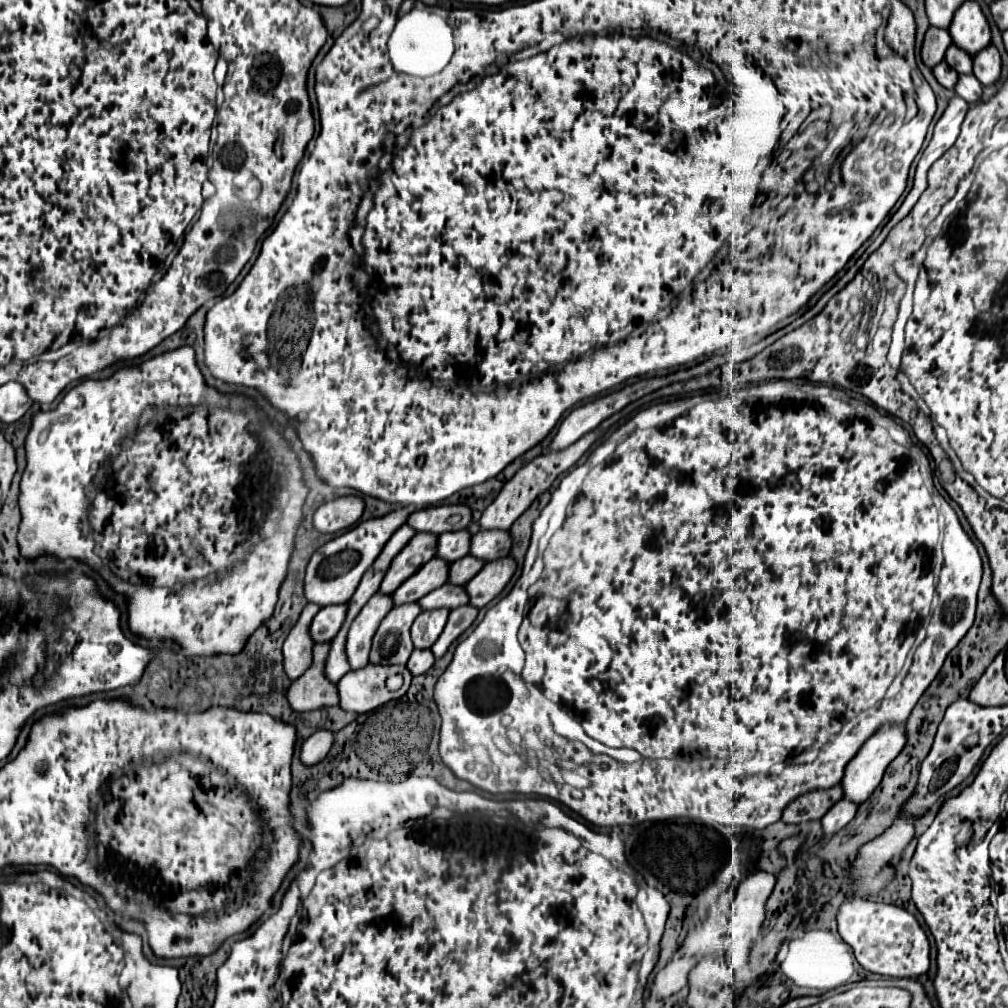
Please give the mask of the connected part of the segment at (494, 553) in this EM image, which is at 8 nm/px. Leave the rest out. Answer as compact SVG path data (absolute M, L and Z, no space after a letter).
M480 530L476 536L472 536L470 554L484 562L490 562L508 556L510 548L512 548L510 530Z

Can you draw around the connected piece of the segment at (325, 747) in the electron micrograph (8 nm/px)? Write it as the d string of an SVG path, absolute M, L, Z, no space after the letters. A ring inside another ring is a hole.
M318 730L314 732L304 744L302 744L302 762L304 764L316 764L326 758L330 752L330 746L334 744L334 732L330 730Z

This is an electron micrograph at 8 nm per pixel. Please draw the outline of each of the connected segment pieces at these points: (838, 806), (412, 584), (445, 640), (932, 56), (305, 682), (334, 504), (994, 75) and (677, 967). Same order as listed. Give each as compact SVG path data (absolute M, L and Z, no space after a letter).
M842 798L840 802L836 802L828 812L826 816L822 818L822 828L826 834L836 834L838 830L842 830L854 816L856 816L856 810L858 810L858 804Z
M432 558L426 562L412 578L408 578L396 592L394 592L394 604L406 604L406 602L416 602L434 588L446 584L450 572L450 564L442 558Z
M470 604L454 608L454 610L450 612L450 618L448 618L448 624L446 624L444 632L440 634L440 638L438 638L438 640L434 642L434 646L432 646L434 656L440 658L440 656L448 650L448 646L450 646L466 628L470 628L470 624L476 620L476 616L478 616L478 608L474 608L474 606L470 606Z
M930 26L922 44L922 60L926 66L934 68L938 62L944 60L946 48L952 44L948 30L938 30L936 26Z
M318 642L314 646L312 666L288 688L288 702L294 710L306 712L338 704L338 688L336 684L326 682L326 674L322 670L328 652L330 652L330 642Z
M340 496L322 504L314 514L314 528L320 532L338 532L358 522L364 512L360 496Z
M986 46L974 56L974 76L984 86L990 86L1000 78L1000 52L996 46Z
M697 957L672 959L656 974L652 994L656 1000L664 1000L668 996L680 991L687 985L688 972L698 962Z

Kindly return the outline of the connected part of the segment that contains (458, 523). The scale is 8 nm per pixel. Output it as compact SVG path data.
M446 504L446 506L432 506L424 510L416 510L410 514L408 524L416 532L454 532L464 530L472 520L472 510L464 504Z

